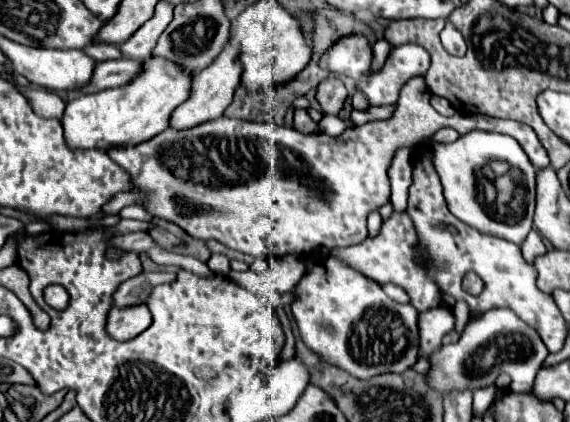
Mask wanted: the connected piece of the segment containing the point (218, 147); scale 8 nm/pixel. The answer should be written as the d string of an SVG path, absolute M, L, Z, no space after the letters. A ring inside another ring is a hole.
M424 76L410 78L400 92L396 112L388 120L372 120L364 126L348 126L340 136L306 136L294 128L278 128L276 124L254 124L222 116L190 130L164 130L158 136L138 144L138 148L110 148L110 158L130 176L132 190L110 198L102 206L102 214L118 214L124 206L138 204L154 218L174 222L186 234L204 242L218 240L224 246L250 256L302 256L314 252L318 246L342 248L366 240L368 214L380 210L390 200L388 168L394 154L404 146L416 146L440 128L454 128L460 134L468 134L472 130L508 134L520 142L536 168L550 166L550 156L530 126L486 114L456 114L452 118L440 116L430 104L432 94L426 90ZM180 200L186 200L194 208L180 208Z

